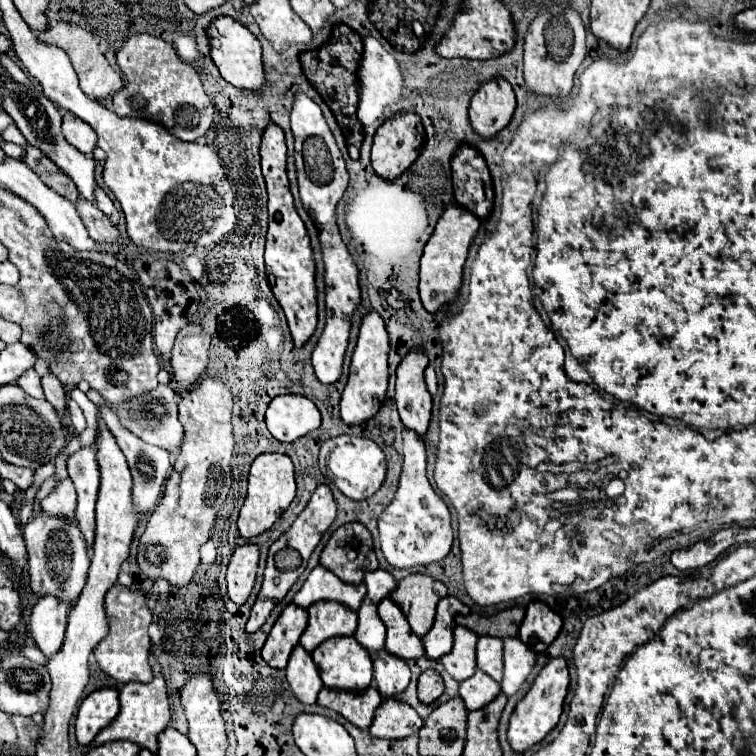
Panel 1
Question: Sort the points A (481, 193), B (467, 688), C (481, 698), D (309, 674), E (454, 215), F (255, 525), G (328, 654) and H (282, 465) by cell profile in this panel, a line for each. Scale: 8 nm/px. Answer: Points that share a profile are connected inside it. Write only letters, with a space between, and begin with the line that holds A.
A
B C
D
E
F H
G

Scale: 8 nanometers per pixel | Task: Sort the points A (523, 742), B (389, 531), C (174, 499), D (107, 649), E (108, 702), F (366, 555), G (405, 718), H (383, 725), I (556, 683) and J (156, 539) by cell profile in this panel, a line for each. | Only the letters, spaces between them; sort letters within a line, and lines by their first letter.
A I
B
C J
D
E
F
G H

